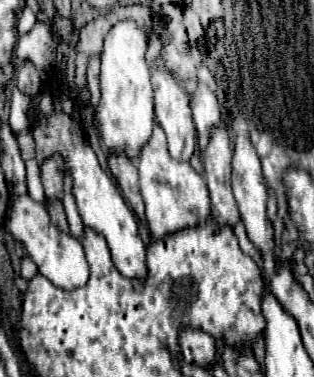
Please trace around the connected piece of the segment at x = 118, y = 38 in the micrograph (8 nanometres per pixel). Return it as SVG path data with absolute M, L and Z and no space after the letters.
M119 20L105 38L101 52L101 102L97 120L101 122L101 146L107 150L123 150L135 158L153 130L153 86L145 60L149 34L135 20Z

